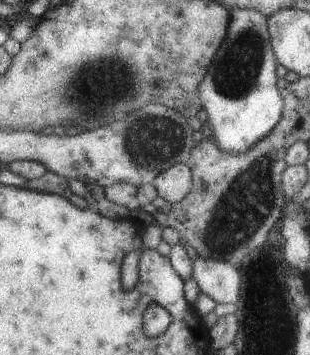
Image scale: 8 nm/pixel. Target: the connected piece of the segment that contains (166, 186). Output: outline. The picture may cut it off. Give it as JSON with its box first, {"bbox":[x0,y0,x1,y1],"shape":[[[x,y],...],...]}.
{"bbox":[151,162,190,204],"shape":[[[184,162],[171,165],[158,173],[151,184],[158,197],[171,204],[176,203],[190,191],[190,168]]]}

